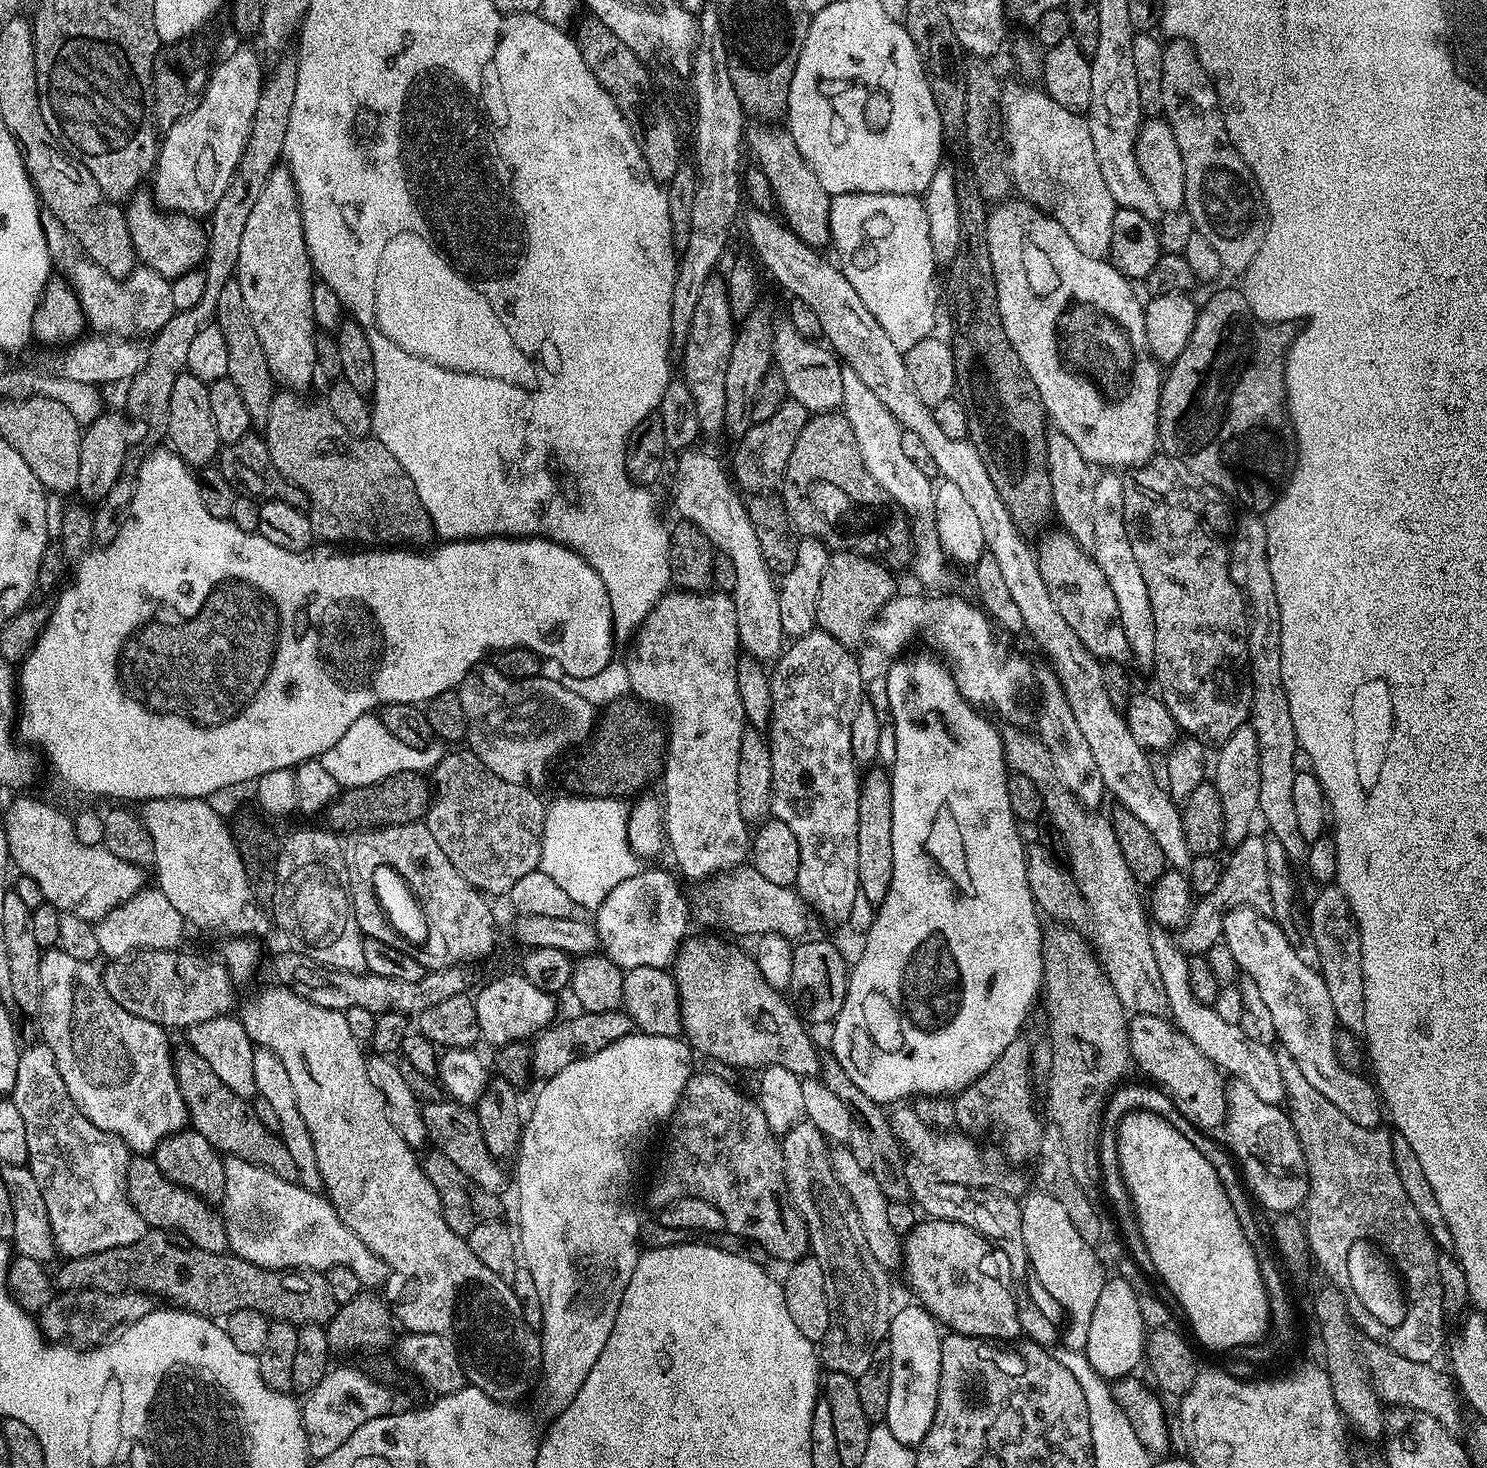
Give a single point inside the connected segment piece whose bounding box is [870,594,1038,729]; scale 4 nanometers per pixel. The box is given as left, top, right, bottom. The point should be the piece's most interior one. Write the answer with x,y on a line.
985,674

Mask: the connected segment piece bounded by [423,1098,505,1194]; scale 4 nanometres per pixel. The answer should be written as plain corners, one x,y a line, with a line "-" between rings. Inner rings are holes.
437,1098
425,1103
423,1109
431,1147
446,1154
446,1158
450,1158
450,1162
454,1162
454,1166
458,1166
458,1170
462,1170
462,1174
466,1174
466,1178
473,1180
482,1190
503,1193
505,1165
492,1156
490,1150
486,1150
475,1111
451,1098

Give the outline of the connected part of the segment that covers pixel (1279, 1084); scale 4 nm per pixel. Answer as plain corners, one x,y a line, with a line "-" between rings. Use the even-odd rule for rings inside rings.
1153,927
1150,932
1150,946
1154,946
1154,959
1158,962
1158,970
1162,974
1162,987
1166,990
1166,1000
1170,1011
1170,1019
1210,1062
1214,1062
1221,1072
1229,1077
1246,1082
1262,1102
1283,1105
1286,1100
1282,1070
1278,1070
1275,1051
1262,1042
1254,1042
1254,1038
1246,1038
1239,1024
1231,1024
1217,1014
1213,1006
1203,1005
1194,996
1190,988
1190,970
1188,956
1181,950
1175,939
1168,937
1163,927

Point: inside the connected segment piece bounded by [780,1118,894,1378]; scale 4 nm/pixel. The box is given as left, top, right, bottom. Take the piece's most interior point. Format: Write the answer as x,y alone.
859,1295

